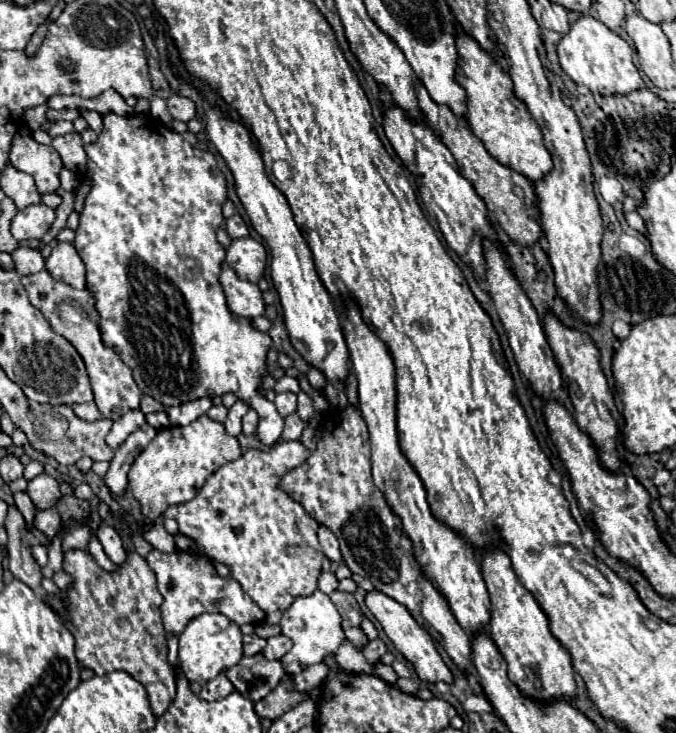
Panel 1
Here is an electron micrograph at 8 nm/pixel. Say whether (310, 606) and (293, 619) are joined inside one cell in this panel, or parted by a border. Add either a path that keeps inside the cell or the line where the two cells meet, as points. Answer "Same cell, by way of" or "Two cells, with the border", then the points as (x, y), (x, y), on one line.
Same cell, by way of (300, 610)

